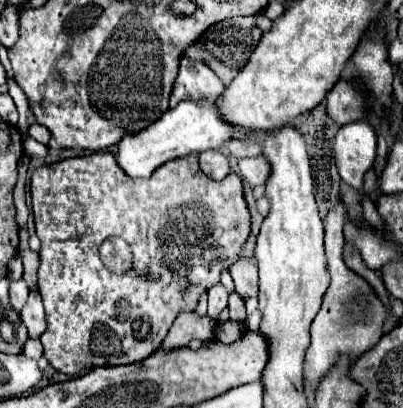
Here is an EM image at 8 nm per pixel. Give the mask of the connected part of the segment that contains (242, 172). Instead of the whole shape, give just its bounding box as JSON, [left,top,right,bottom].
[237,156,269,186]

